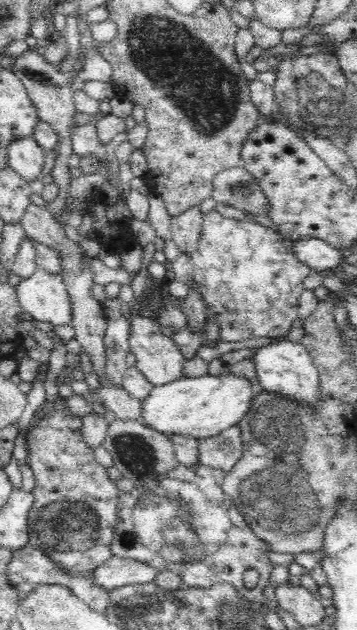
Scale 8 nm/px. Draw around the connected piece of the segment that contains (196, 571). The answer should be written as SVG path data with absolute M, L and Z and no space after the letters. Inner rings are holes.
M178 465L164 477L145 481L133 491L121 493L118 500L118 524L111 544L113 556L121 559L140 561L156 568L158 572L167 570L182 578L183 587L209 589L218 583L232 583L236 592L246 598L246 602L265 603L263 591L269 583L274 566L268 560L270 545L261 541L246 524L244 516L228 506L231 498L223 490L225 471L205 465L186 467ZM256 569L260 580L254 589L245 587L244 572Z

